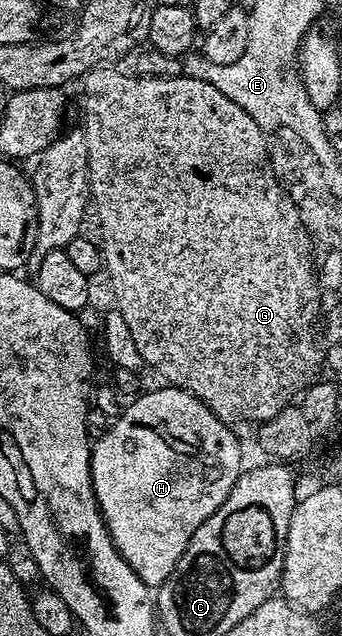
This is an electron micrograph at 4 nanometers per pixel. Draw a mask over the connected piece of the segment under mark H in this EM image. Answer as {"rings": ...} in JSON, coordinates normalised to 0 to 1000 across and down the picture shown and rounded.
{"rings":[[[471,605],[462,615],[401,621],[377,642],[281,686],[260,711],[263,750],[287,800],[307,816],[319,844],[360,881],[436,926],[456,926],[500,907],[523,876],[547,863],[570,832],[664,788],[664,775],[702,750],[705,690],[594,631],[529,608]]]}

